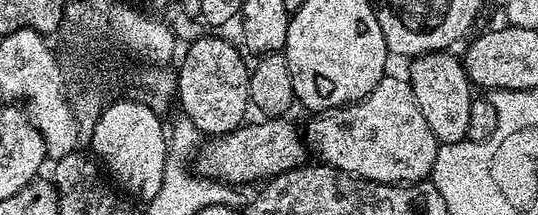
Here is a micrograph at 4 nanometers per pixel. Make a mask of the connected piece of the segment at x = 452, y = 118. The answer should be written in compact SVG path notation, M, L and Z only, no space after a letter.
M449 50L428 52L408 61L407 79L411 90L415 90L415 102L419 102L419 110L423 110L427 126L431 126L431 134L435 134L441 144L460 144L466 139L471 102L475 99L475 88L465 73L464 63L453 54Z

